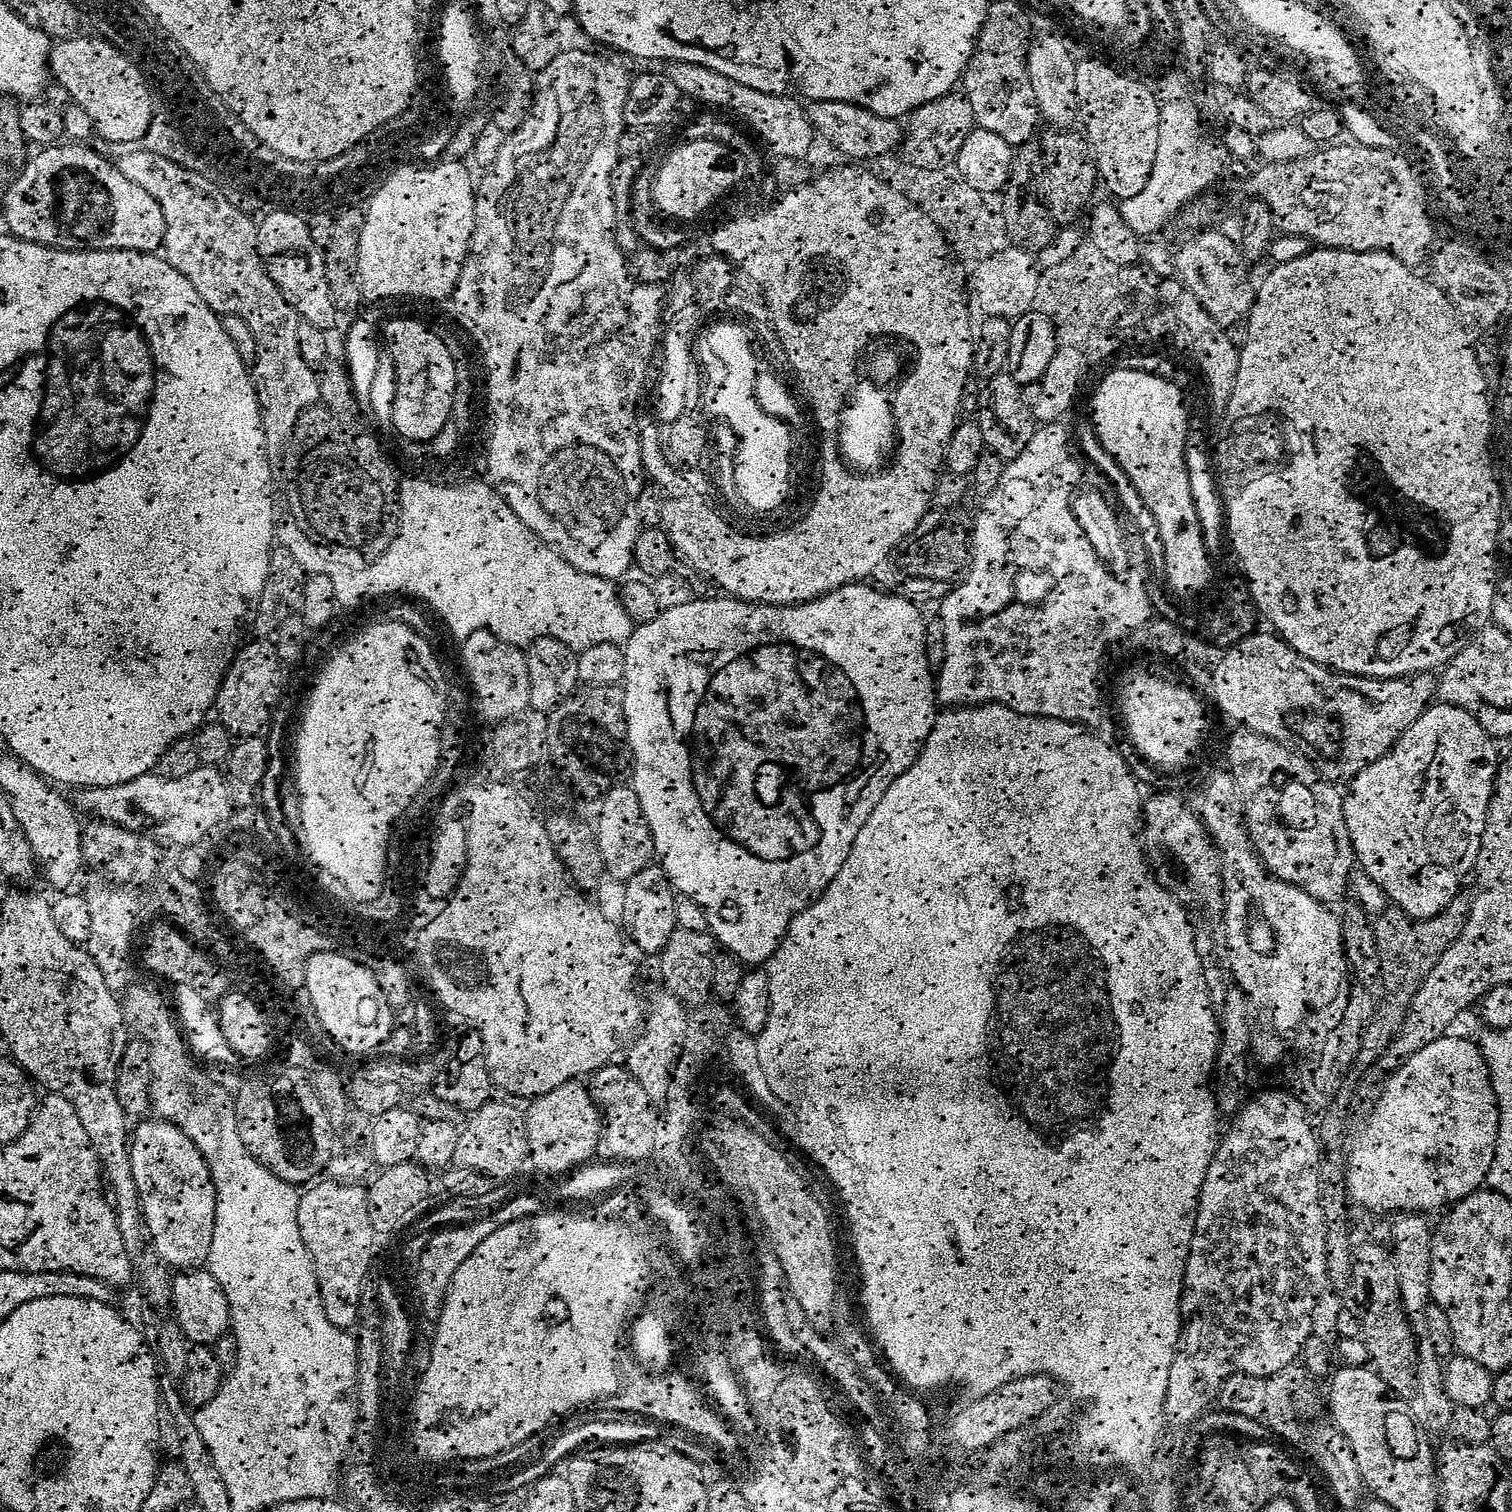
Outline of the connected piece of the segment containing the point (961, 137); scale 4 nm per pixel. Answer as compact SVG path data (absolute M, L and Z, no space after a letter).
M953 90L945 96L939 96L918 106L910 113L898 152L904 155L901 157L907 163L914 166L922 166L926 170L948 170L955 165L958 150L962 150L962 142L966 142L966 134L970 134L975 127L977 123L970 102L965 98L963 91Z

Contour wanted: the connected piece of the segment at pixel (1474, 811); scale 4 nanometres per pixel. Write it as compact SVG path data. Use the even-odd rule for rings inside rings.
M1433 702L1396 739L1389 752L1370 762L1347 785L1348 797L1342 800L1344 826L1355 863L1382 886L1395 907L1413 920L1425 920L1442 911L1461 891L1460 883L1464 879L1465 883L1475 869L1492 783L1496 781L1496 744L1466 709Z

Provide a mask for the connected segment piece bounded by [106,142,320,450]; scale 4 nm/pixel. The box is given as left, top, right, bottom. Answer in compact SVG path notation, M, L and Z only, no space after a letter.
M143 143L107 145L108 161L123 174L130 178L130 182L142 186L150 198L154 198L162 206L162 218L166 222L164 232L163 259L167 260L178 274L182 274L198 290L202 302L210 306L217 314L227 314L242 318L250 330L254 330L254 342L258 346L256 361L250 365L252 382L256 386L256 397L260 407L260 425L264 431L264 442L269 449L283 449L292 439L292 431L302 414L302 410L311 408L320 399L319 384L316 373L302 358L298 350L298 322L300 315L286 302L283 292L270 278L264 268L262 258L258 254L256 241L256 224L249 213L238 210L228 201L228 197L221 194L216 185L210 183L197 172L186 170L170 158L162 158L162 154L154 154L154 150L145 148Z

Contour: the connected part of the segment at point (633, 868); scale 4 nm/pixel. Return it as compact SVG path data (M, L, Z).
M621 782L604 793L598 801L598 807L600 817L594 820L594 831L598 850L602 850L604 870L609 877L613 876L617 882L623 882L638 874L638 870L653 863L654 849L650 826L642 814L638 794L627 783Z

